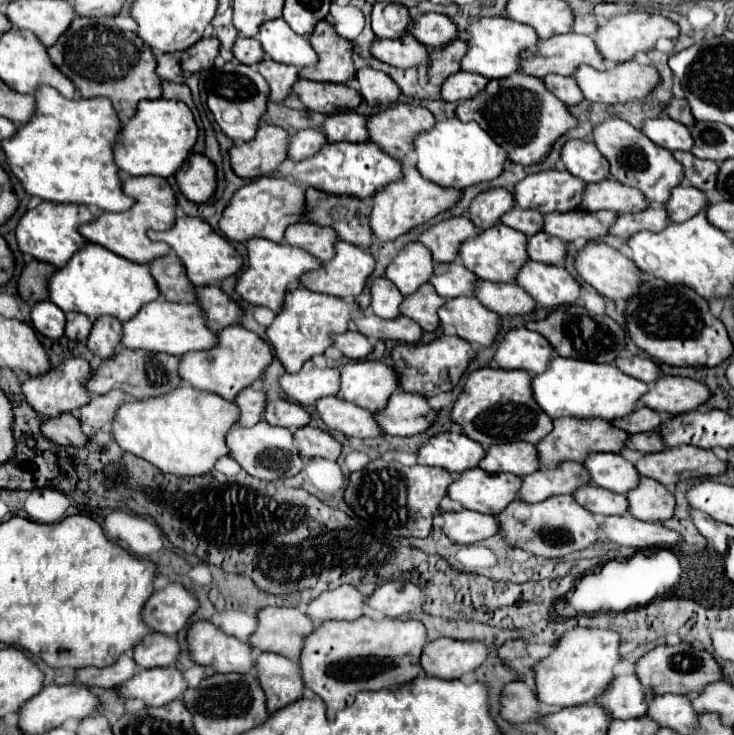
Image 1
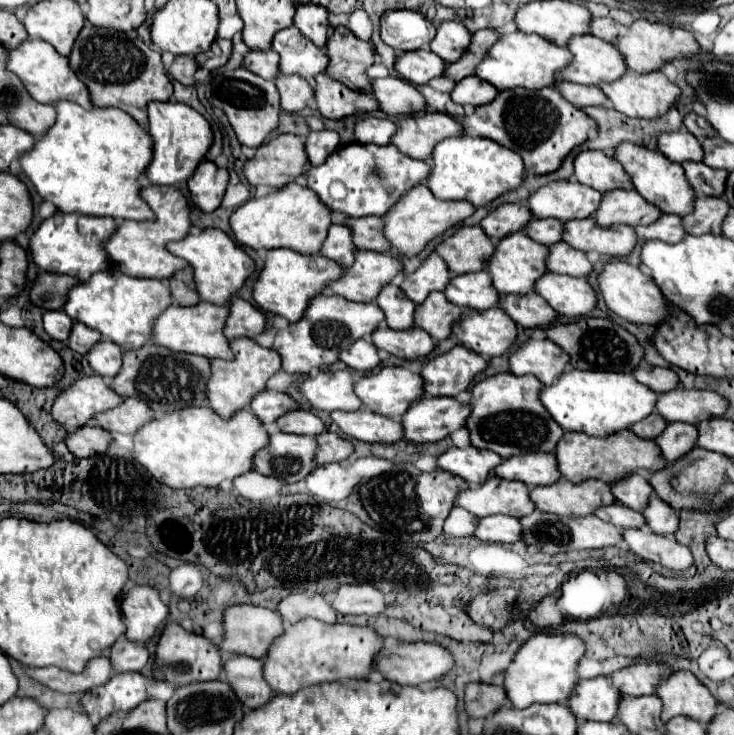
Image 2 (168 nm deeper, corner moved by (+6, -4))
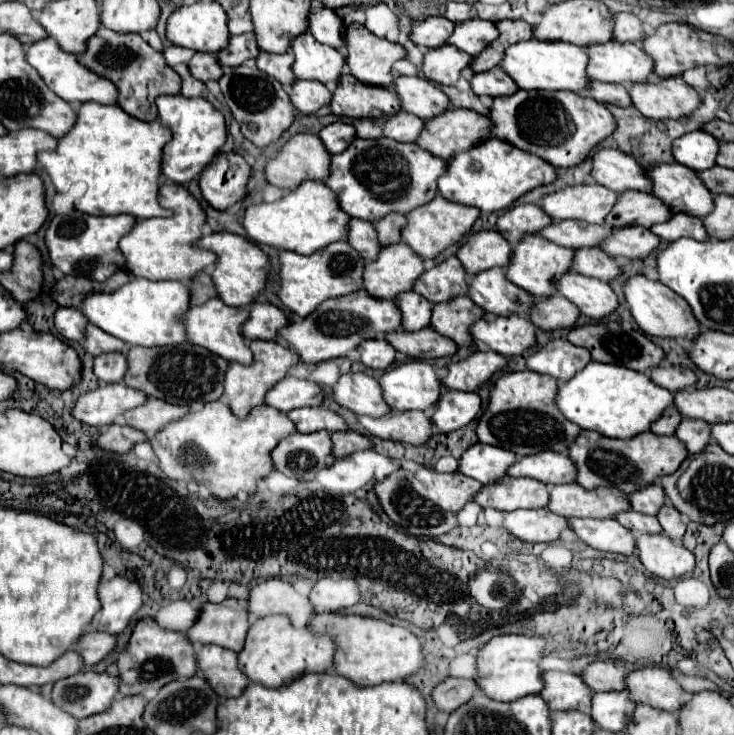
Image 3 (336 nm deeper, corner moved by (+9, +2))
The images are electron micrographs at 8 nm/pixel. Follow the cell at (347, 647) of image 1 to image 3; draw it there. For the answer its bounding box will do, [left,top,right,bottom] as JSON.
[238,616,336,688]

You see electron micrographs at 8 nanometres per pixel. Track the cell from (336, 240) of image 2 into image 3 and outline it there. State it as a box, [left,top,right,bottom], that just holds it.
[344,218,380,260]

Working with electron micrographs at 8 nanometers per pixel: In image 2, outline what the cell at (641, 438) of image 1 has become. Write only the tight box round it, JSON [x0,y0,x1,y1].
[655,422,697,464]

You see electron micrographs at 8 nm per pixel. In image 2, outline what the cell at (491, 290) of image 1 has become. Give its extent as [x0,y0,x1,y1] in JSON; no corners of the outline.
[501,292,559,328]

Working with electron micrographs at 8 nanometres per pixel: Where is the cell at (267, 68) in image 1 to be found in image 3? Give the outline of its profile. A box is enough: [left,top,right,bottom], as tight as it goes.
[288,80,330,114]

